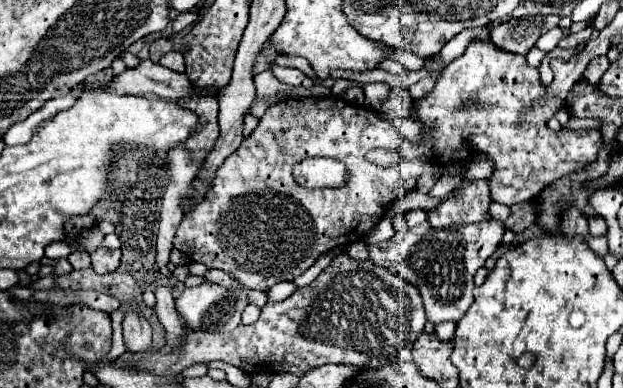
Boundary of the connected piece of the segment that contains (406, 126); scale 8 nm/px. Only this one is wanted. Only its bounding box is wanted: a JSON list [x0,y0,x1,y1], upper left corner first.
[392,119,422,143]

